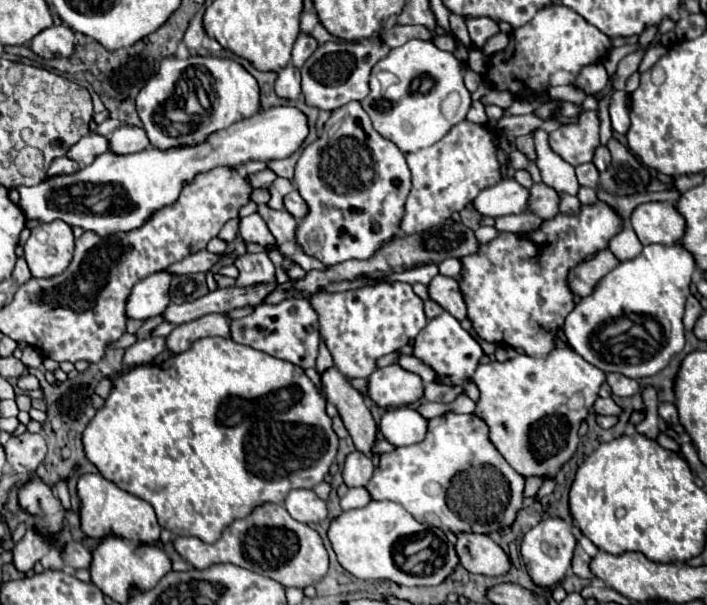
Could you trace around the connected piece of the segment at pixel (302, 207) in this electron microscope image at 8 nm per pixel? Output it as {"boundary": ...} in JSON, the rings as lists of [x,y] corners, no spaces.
{"boundary":[[[297,190],[289,192],[283,202],[285,202],[285,210],[291,212],[295,218],[303,218],[303,216],[307,214],[307,204],[305,204],[305,200],[299,196]]]}

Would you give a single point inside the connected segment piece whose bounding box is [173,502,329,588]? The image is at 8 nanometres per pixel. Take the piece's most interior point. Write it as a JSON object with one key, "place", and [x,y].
{"place":[268,542]}

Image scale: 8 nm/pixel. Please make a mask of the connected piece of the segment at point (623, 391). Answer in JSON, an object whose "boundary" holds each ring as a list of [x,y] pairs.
{"boundary":[[[607,374],[607,384],[613,390],[613,396],[633,396],[639,390],[637,380],[631,380],[623,374]]]}

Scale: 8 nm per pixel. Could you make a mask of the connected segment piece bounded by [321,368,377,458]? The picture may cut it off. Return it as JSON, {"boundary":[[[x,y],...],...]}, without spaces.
{"boundary":[[[329,368],[327,372],[323,372],[321,384],[327,402],[341,410],[341,420],[345,422],[355,448],[373,458],[371,448],[377,442],[377,424],[369,412],[369,406],[365,404],[363,394],[357,392],[337,368]]]}

